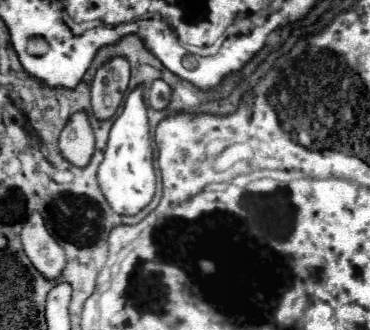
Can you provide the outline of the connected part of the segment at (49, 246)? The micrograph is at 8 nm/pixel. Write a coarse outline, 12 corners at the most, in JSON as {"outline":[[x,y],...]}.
{"outline":[[32,212],[22,244],[36,270],[48,280],[62,274],[64,250]]}

